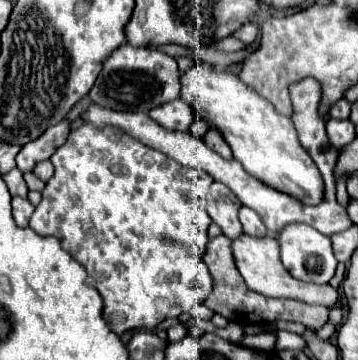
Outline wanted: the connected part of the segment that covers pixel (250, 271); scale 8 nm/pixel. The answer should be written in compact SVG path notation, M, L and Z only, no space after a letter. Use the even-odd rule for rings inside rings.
M244 235L232 243L232 251L234 251L234 259L240 275L244 277L246 285L256 293L262 293L266 297L300 299L300 301L306 301L308 305L324 305L324 307L334 307L334 303L338 301L338 291L332 285L308 285L304 281L296 281L288 273L288 269L284 269L284 265L280 263L278 241L274 237L258 239L258 237Z

